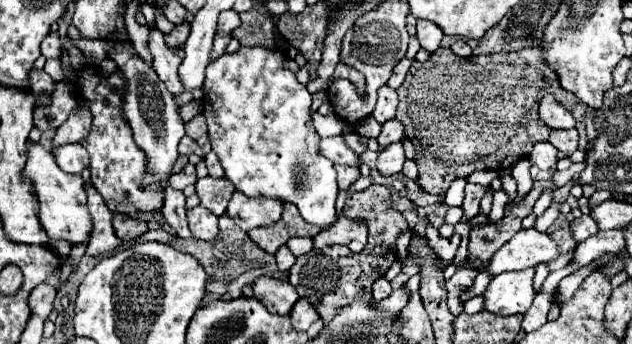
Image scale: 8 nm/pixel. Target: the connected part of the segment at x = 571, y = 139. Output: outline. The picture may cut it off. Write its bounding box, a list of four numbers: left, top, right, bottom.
[549,130,577,154]

